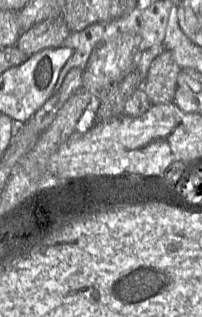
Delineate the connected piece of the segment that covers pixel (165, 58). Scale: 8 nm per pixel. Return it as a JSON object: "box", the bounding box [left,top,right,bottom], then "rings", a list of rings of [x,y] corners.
{"box":[143,51,180,104],"rings":[[[169,51],[157,56],[143,81],[143,90],[152,104],[173,103],[180,66]]]}

